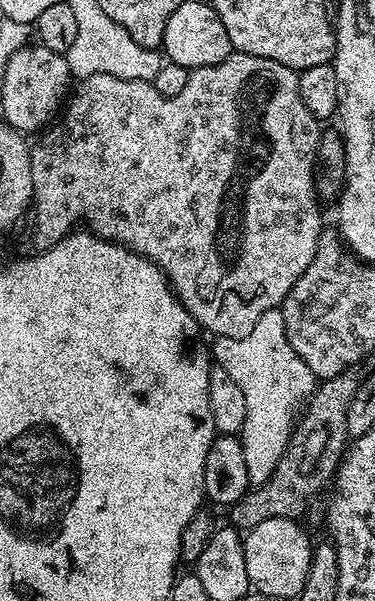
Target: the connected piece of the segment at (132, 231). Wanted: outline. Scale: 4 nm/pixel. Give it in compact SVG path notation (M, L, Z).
M233 52L221 64L194 67L187 75L187 83L182 92L168 98L161 96L161 92L157 92L151 82L140 82L137 78L94 74L82 79L78 85L79 87L74 87L62 111L63 119L59 118L46 131L48 134L39 143L31 146L35 242L39 245L36 247L55 246L80 224L86 224L92 234L98 234L110 242L118 242L120 246L126 246L142 258L148 258L153 264L157 264L159 271L167 277L180 304L191 313L193 320L206 333L208 330L211 336L221 338L249 336L249 332L253 332L257 320L261 320L265 312L282 307L293 284L297 284L305 268L309 268L325 229L323 214L319 211L321 202L315 188L321 122L313 116L313 112L309 112L309 108L305 108L305 100L301 100L298 73L285 64L277 64L277 60Z

